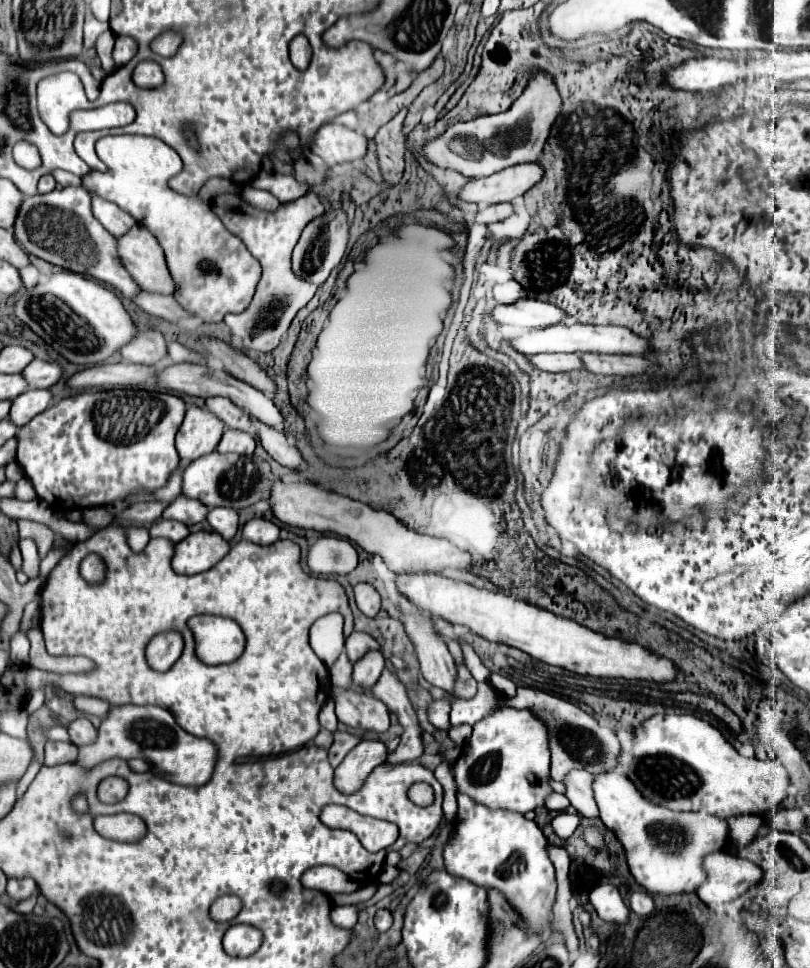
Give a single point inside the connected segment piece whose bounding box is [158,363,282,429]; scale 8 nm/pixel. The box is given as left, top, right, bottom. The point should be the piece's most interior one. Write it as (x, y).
(191, 378)

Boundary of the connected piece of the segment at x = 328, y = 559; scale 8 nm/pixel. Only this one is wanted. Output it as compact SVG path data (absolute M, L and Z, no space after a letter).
M320 537L310 545L306 563L316 575L348 575L358 565L358 553L346 539Z

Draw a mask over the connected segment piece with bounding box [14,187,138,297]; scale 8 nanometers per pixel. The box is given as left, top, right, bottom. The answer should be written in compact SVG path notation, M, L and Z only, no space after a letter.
M64 187L46 195L38 193L24 197L14 223L14 237L28 255L36 255L52 265L108 283L124 297L130 297L130 291L138 289L116 255L116 239L94 219L90 211L90 193L84 187Z

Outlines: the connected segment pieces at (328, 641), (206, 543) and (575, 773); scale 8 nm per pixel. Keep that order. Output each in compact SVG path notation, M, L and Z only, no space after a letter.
M330 613L320 617L309 631L309 643L314 653L330 667L344 647L342 615Z
M190 533L186 539L174 545L172 569L180 575L196 575L214 567L226 553L230 545L218 533Z
M572 769L562 779L566 785L564 795L568 797L570 805L582 815L582 817L598 817L598 807L594 803L592 791L590 791L590 773L582 769Z

